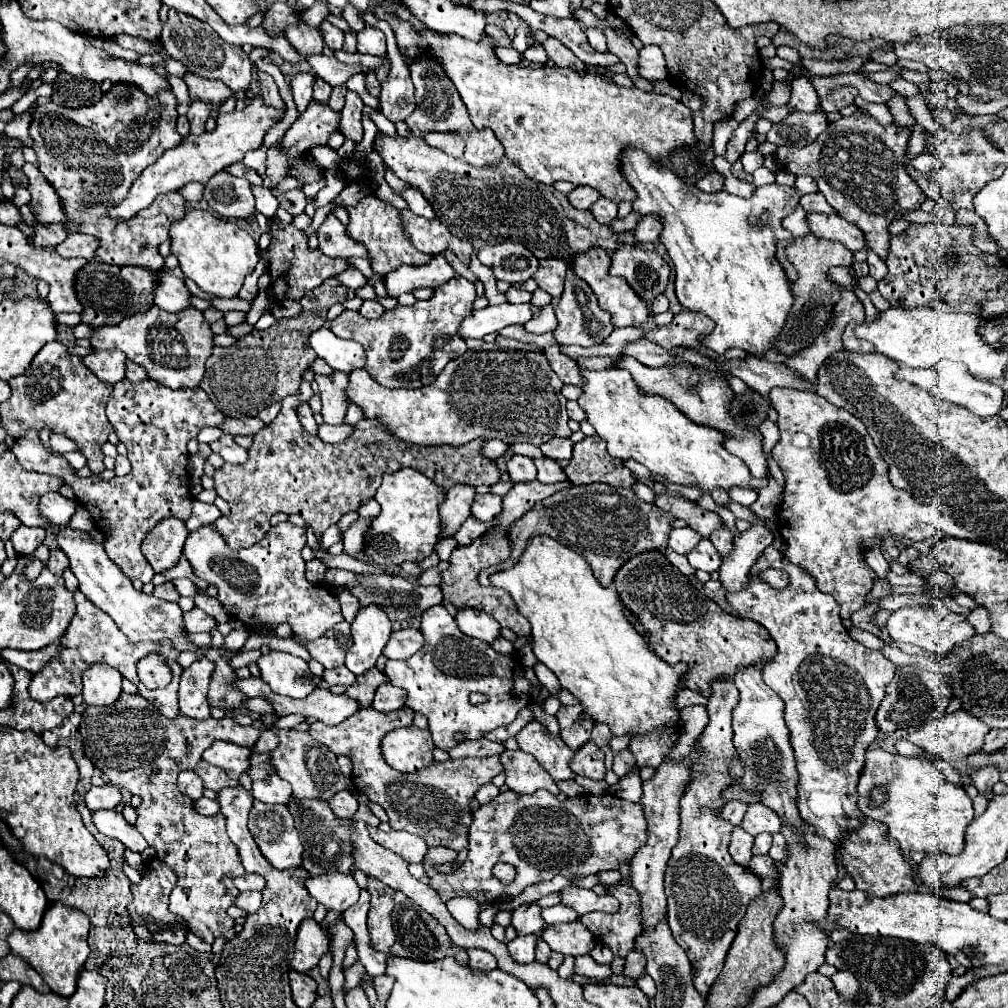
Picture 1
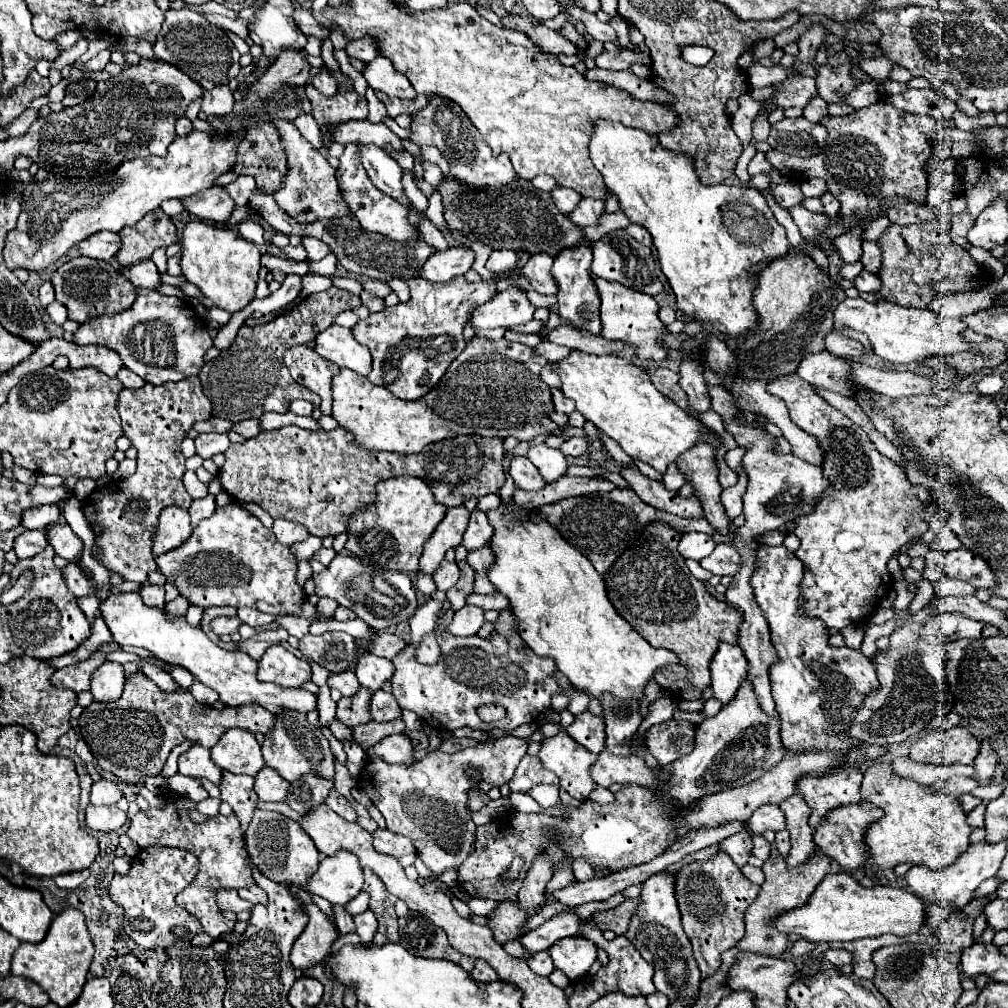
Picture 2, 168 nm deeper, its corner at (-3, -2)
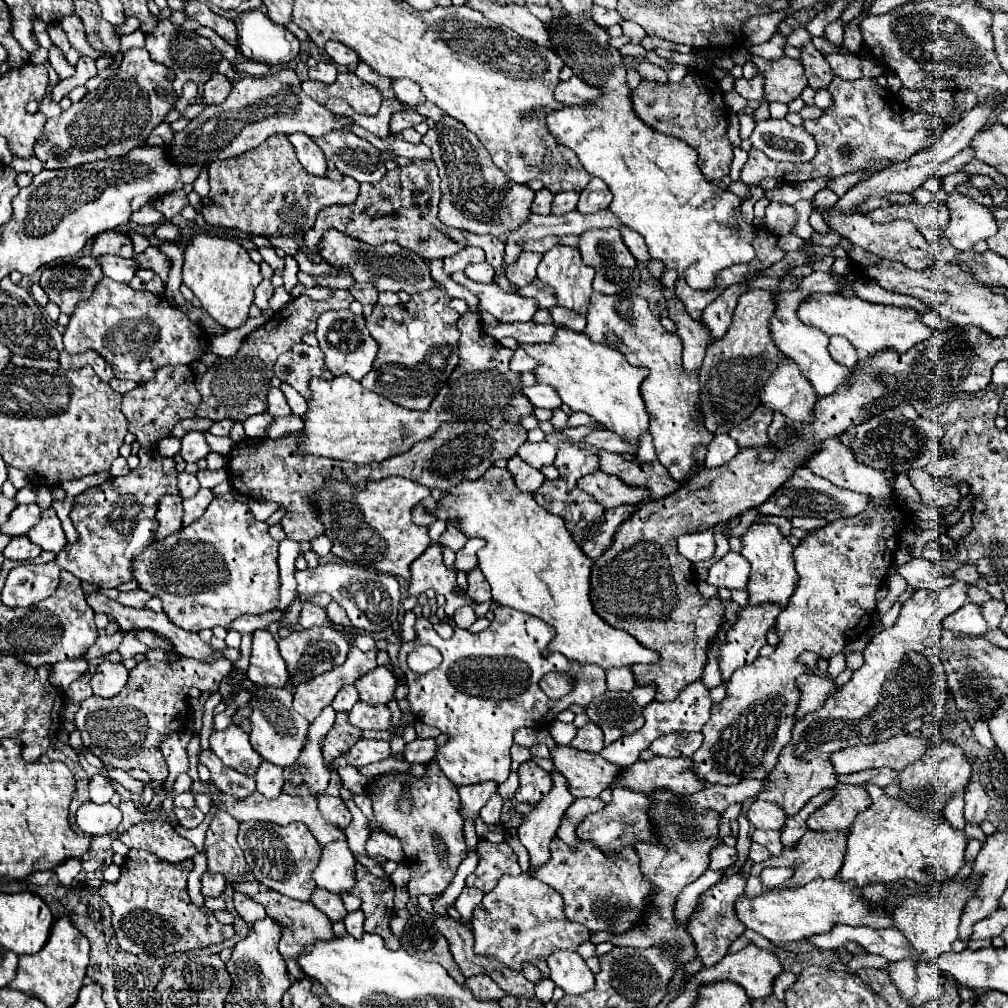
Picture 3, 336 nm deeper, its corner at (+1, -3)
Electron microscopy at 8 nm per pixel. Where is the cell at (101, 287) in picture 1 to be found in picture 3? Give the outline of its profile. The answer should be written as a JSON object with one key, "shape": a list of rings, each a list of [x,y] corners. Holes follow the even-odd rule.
{"shape":[[[80,257],[70,263],[46,265],[40,275],[40,287],[46,291],[50,301],[62,309],[62,313],[72,315],[78,301],[88,299],[98,279],[102,279],[98,259]]]}

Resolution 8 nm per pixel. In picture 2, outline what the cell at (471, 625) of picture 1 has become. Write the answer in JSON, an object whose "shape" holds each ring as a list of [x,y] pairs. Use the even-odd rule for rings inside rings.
{"shape":[[[466,604],[454,614],[454,620],[448,626],[448,630],[454,636],[474,636],[482,628],[482,624],[484,624],[484,610]]]}

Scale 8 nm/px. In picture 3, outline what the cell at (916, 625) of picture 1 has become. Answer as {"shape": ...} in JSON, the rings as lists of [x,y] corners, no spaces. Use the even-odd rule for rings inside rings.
{"shape":[[[974,603],[962,605],[942,623],[942,627],[952,633],[974,633],[974,635],[982,635],[988,629],[986,619],[982,617],[980,605],[974,605]]]}

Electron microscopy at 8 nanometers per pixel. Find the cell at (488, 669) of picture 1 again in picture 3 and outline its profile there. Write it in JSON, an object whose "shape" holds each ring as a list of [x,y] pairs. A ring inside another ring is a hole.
{"shape":[[[498,607],[490,627],[478,635],[454,627],[454,635],[442,639],[424,617],[416,619],[414,629],[416,639],[404,643],[398,653],[400,669],[410,689],[408,701],[412,713],[422,723],[438,727],[448,735],[448,743],[436,749],[434,761],[458,787],[482,781],[504,783],[510,775],[510,747],[518,727],[546,729],[558,713],[566,711],[570,705],[588,707],[594,697],[606,693],[606,675],[602,667],[580,665],[560,653],[542,657],[542,651],[554,639],[554,629],[538,617],[530,617],[510,607]],[[416,645],[434,645],[442,655],[440,667],[424,675],[414,673],[406,665],[406,657]],[[550,671],[566,671],[578,677],[576,689],[566,697],[550,699],[540,689],[540,679]]]}

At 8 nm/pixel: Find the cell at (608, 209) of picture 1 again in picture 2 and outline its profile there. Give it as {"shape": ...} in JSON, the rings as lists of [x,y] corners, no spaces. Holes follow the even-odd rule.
{"shape":[[[584,198],[576,210],[570,214],[572,222],[578,222],[580,226],[596,226],[600,216],[604,214],[604,202],[594,198]]]}

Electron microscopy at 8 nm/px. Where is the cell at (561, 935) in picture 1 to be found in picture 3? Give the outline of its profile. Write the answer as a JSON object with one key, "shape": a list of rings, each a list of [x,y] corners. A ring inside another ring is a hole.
{"shape":[[[556,951],[548,959],[552,981],[568,995],[584,995],[594,989],[594,973],[574,951]]]}

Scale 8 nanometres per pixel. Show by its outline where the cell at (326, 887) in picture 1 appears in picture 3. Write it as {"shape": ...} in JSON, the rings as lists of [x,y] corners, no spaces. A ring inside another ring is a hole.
{"shape":[[[334,841],[322,849],[320,863],[314,871],[314,881],[332,893],[346,893],[354,885],[356,859],[350,853],[346,841]]]}

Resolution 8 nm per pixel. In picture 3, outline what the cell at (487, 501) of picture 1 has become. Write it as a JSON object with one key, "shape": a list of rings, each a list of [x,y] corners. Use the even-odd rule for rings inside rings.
{"shape":[[[468,539],[468,543],[464,545],[464,549],[460,549],[456,553],[456,561],[454,561],[454,569],[456,571],[464,571],[470,573],[472,569],[478,567],[478,549],[482,547],[482,539]]]}

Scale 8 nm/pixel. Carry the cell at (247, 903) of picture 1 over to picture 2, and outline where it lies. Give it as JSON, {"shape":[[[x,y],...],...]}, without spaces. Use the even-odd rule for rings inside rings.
{"shape":[[[220,890],[218,892],[218,906],[222,906],[222,910],[242,912],[242,910],[250,910],[252,902],[242,900],[236,890]]]}

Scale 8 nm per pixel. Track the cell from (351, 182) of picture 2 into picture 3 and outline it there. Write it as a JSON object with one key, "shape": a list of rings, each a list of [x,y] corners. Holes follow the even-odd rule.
{"shape":[[[272,135],[262,145],[226,161],[214,161],[208,165],[210,171],[210,201],[212,205],[206,205],[202,209],[202,219],[208,225],[214,227],[232,227],[238,231],[244,231],[248,235],[280,235],[288,237],[294,233],[304,233],[314,227],[316,215],[320,209],[332,205],[332,203],[354,203],[358,195],[358,183],[350,177],[346,177],[342,183],[334,183],[330,179],[318,179],[310,177],[304,167],[298,163],[294,155],[294,147],[290,147],[290,141],[286,135]]]}

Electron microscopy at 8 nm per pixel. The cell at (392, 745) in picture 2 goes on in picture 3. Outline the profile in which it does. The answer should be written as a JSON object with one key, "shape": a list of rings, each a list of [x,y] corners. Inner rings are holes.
{"shape":[[[360,739],[350,751],[348,751],[348,765],[352,767],[364,767],[368,763],[382,761],[390,755],[388,741],[376,741],[376,739]]]}

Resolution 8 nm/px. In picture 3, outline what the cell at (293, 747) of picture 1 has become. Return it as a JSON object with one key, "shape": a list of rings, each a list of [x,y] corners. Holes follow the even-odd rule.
{"shape":[[[250,685],[250,743],[254,747],[254,751],[280,767],[290,767],[290,763],[294,763],[294,759],[298,759],[300,751],[302,751],[302,743],[306,741],[306,731],[308,731],[308,721],[298,715],[292,709],[292,691],[288,687],[262,687],[262,685]]]}

